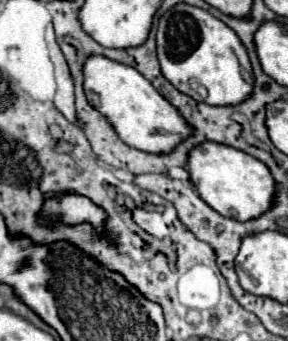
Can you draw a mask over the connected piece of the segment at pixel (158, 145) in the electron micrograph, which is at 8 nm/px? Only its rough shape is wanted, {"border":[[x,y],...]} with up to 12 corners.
{"border":[[94,55],[88,101],[126,145],[168,155],[192,127],[134,67]]}

